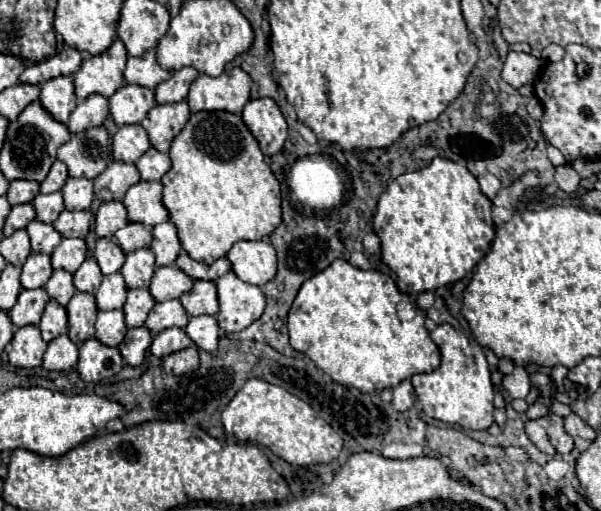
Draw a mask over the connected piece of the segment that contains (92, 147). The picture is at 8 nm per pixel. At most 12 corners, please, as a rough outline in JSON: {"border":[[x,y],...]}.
{"border":[[104,126],[58,148],[70,176],[96,178],[110,162]]}

